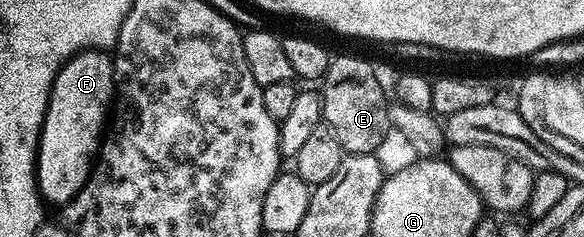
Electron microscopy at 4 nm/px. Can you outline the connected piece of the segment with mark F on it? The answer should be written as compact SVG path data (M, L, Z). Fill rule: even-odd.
M100 49L81 51L64 64L52 83L36 153L36 186L45 204L70 202L92 172L114 99L112 59L104 55Z

